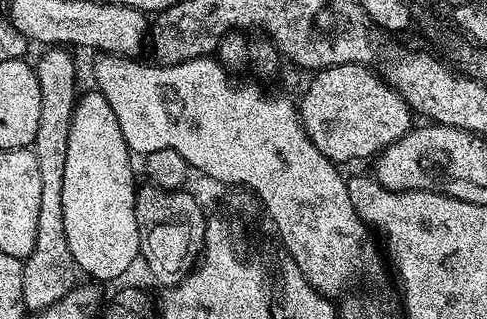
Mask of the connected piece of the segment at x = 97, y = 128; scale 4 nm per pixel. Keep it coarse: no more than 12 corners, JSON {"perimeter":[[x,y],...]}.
{"perimeter":[[83,93],[64,163],[64,236],[99,283],[140,258],[132,152]]}

